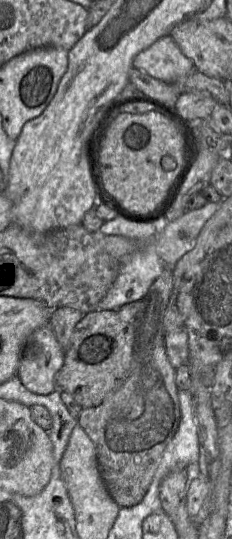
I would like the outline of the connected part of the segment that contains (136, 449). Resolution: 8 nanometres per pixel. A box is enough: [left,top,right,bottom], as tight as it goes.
[77,266,181,508]

